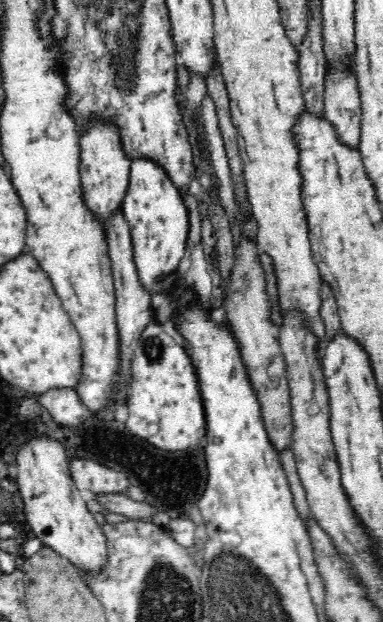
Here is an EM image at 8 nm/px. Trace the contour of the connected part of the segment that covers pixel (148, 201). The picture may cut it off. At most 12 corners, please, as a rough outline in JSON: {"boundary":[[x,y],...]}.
{"boundary":[[153,158],[131,160],[121,202],[152,294],[184,258],[190,212]]}

